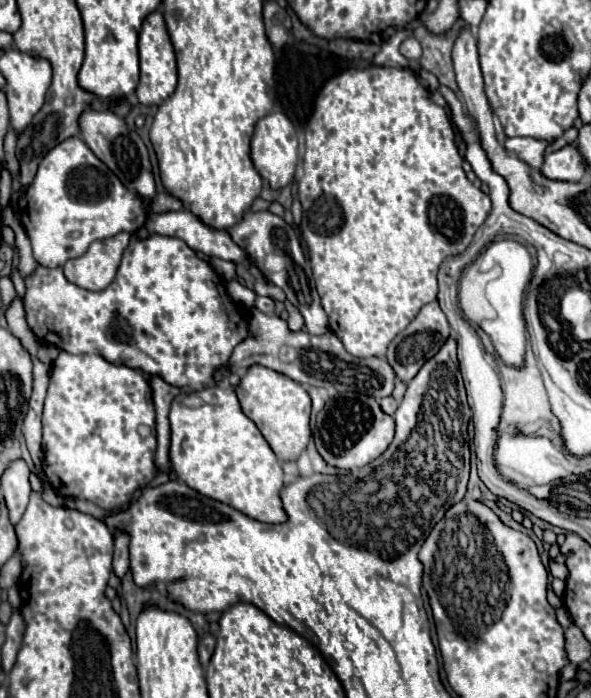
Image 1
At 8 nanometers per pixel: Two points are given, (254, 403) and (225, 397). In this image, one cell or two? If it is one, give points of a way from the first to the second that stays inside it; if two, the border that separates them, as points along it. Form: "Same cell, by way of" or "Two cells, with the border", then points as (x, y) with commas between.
Two cells, with the border (236, 388), (236, 396), (241, 404), (243, 413), (257, 425), (261, 435), (269, 444), (277, 459), (282, 462)

